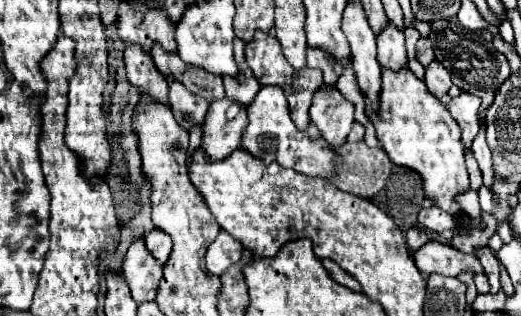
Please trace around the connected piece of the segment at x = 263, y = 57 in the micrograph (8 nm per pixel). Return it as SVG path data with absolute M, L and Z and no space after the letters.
M259 30L255 32L253 42L249 42L247 48L245 48L245 60L247 60L249 68L253 70L253 76L257 78L259 84L275 84L275 86L283 88L295 126L299 130L307 130L307 126L309 126L309 106L311 106L313 94L323 86L323 76L319 74L319 70L311 70L311 68L295 70L295 68L291 68L287 64L285 56L283 56L283 52L281 52L281 44L277 42L277 38L273 34L263 34Z

